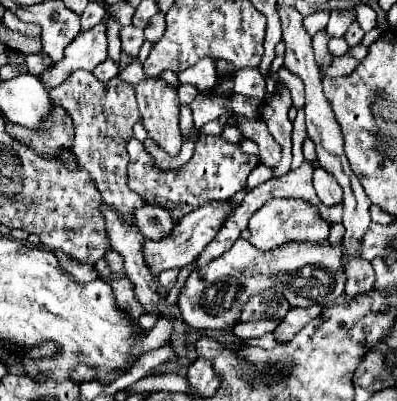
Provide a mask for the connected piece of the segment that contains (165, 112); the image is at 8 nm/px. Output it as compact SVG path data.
M147 78L135 86L135 94L147 136L171 156L179 154L183 140L179 132L177 88L167 88L161 80Z

